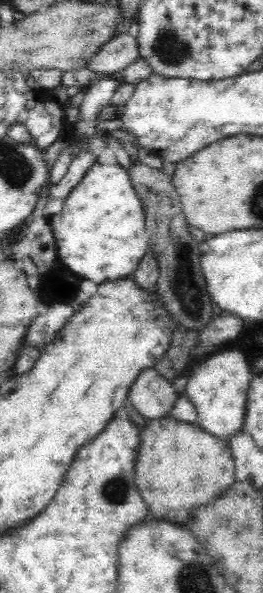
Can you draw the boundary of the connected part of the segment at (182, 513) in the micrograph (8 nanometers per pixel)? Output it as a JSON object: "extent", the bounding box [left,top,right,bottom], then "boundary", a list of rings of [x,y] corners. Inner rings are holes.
{"extent":[134,415,235,525],"boundary":[[[169,415],[147,421],[147,426],[141,430],[134,470],[134,483],[147,504],[150,517],[173,525],[186,525],[187,519],[190,519],[190,512],[195,510],[195,507],[207,506],[217,501],[235,481],[235,464],[228,443],[203,432],[199,424],[182,423]]]}

